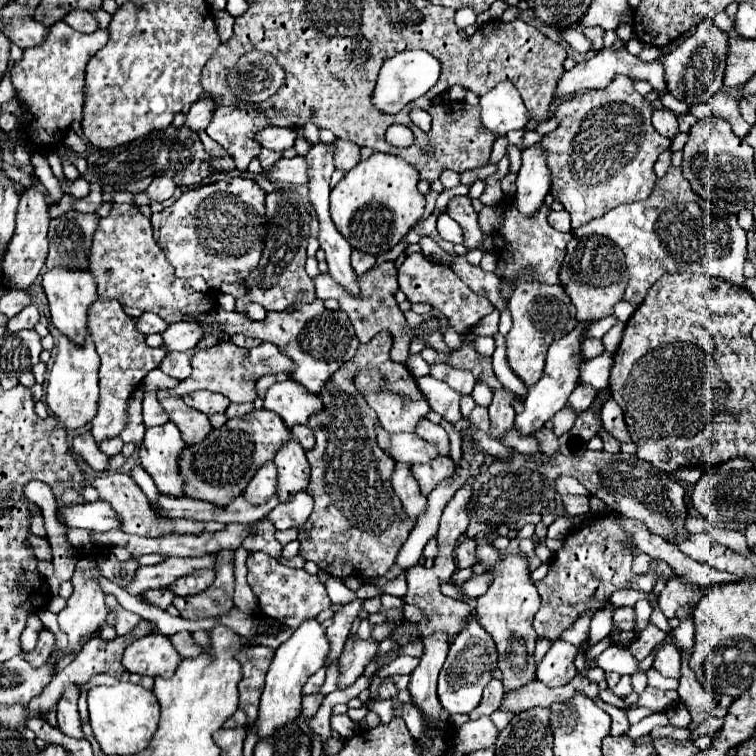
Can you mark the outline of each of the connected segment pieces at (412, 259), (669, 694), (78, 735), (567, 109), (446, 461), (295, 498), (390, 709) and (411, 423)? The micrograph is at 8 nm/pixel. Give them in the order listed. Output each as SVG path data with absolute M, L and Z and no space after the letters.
M410 253L406 257L406 261L402 263L400 271L398 271L398 283L400 283L400 289L406 293L408 301L412 303L430 303L434 309L440 309L450 325L462 333L462 331L470 331L482 317L490 315L492 313L492 303L474 293L470 287L466 287L466 283L446 265L442 263L434 263L430 259L426 259L422 253Z
M646 687L644 693L640 693L640 699L636 706L648 707L652 711L668 711L668 707L672 703L678 703L678 691L660 691L660 689L654 689L654 687Z
M68 687L66 689L66 695L62 695L60 703L58 703L58 711L56 711L56 717L58 717L58 729L64 733L64 735L70 735L74 739L82 739L84 733L82 733L82 725L80 725L80 715L78 715L78 695L80 695L80 689L78 687Z
M626 77L614 79L606 89L582 91L570 99L558 99L554 117L558 119L558 129L544 135L538 145L544 149L548 169L552 171L550 193L558 199L572 217L572 229L582 227L590 219L602 217L606 211L622 203L642 201L650 195L656 183L654 163L658 155L670 147L672 139L660 135L650 121L652 105L640 93L636 93L634 83Z
M438 455L434 461L426 463L426 465L412 465L412 475L420 485L422 495L430 495L434 491L434 487L444 481L446 477L452 475L454 471L454 463L450 457L442 457Z
M300 491L296 495L292 495L290 501L278 503L272 511L270 511L270 523L276 529L288 529L288 527L298 527L302 525L312 511L314 501L310 499L308 493Z
M386 699L386 701L368 701L370 703L370 711L374 711L374 713L378 713L380 715L380 719L382 719L382 723L388 723L392 717L394 717L394 709L396 709L396 705L398 705L398 701L396 699Z
M378 367L360 369L354 377L354 385L364 395L368 405L376 411L382 427L388 433L412 433L430 411L428 399L414 401L388 389L386 379L382 377Z

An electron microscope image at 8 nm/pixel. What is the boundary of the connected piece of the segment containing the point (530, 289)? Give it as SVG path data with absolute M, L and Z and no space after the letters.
M524 281L518 283L508 299L508 307L512 313L512 329L506 335L508 343L508 363L512 371L526 383L536 383L536 379L542 375L544 357L554 339L560 339L562 335L568 335L576 325L576 309L570 297L562 291L560 285L544 285L538 281Z

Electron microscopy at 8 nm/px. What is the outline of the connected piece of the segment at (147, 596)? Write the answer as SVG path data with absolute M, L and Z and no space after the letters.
M156 589L156 591L146 591L142 597L144 597L144 601L148 601L152 605L158 605L160 609L166 609L172 603L174 593L166 591L166 589Z

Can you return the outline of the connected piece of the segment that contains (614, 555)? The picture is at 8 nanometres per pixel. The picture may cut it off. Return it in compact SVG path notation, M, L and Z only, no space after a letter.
M600 515L594 517L592 523L572 529L568 537L564 539L564 545L560 551L556 551L554 559L550 561L548 575L536 583L538 593L542 597L542 605L534 617L534 629L538 639L556 641L560 633L580 617L586 609L602 609L606 597L610 597L618 589L654 589L656 581L672 579L676 577L674 569L662 561L652 559L652 567L644 575L636 575L632 571L634 561L634 541L628 531L622 529L620 519L616 515Z

